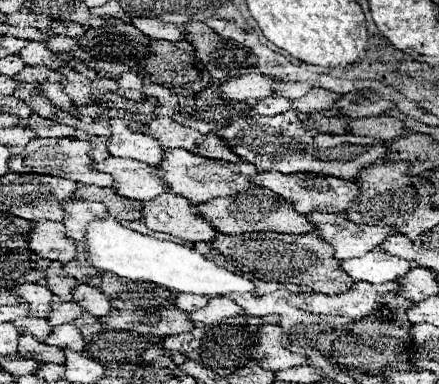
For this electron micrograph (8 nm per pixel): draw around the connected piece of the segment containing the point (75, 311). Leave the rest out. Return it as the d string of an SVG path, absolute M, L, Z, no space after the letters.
M54 300L52 304L52 312L48 316L48 322L52 326L58 326L58 324L64 324L64 322L74 322L84 310L76 304L76 302L60 302L60 300Z

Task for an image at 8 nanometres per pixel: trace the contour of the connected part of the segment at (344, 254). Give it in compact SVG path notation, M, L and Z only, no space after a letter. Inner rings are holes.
M312 212L306 218L314 224L316 236L332 246L336 260L358 258L370 250L376 250L376 246L392 234L390 226L354 224L342 214Z

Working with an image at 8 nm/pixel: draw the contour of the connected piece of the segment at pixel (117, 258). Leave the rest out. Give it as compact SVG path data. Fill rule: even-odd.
M112 218L92 220L86 226L86 240L82 242L82 248L86 250L86 260L90 266L112 272L122 278L140 280L140 282L152 282L156 286L176 290L176 292L192 292L202 296L226 296L234 292L252 292L254 282L248 278L230 272L228 268L216 264L214 260L208 260L206 256L198 254L196 250L190 250L188 246L174 244L168 240L156 240L152 236L138 234L130 228L124 228L120 222Z

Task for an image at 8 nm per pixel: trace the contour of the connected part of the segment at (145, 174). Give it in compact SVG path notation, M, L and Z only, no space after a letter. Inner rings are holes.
M106 158L100 162L92 162L90 168L110 174L114 178L114 192L130 200L152 200L168 190L166 184L158 178L158 170L144 162L126 158Z

